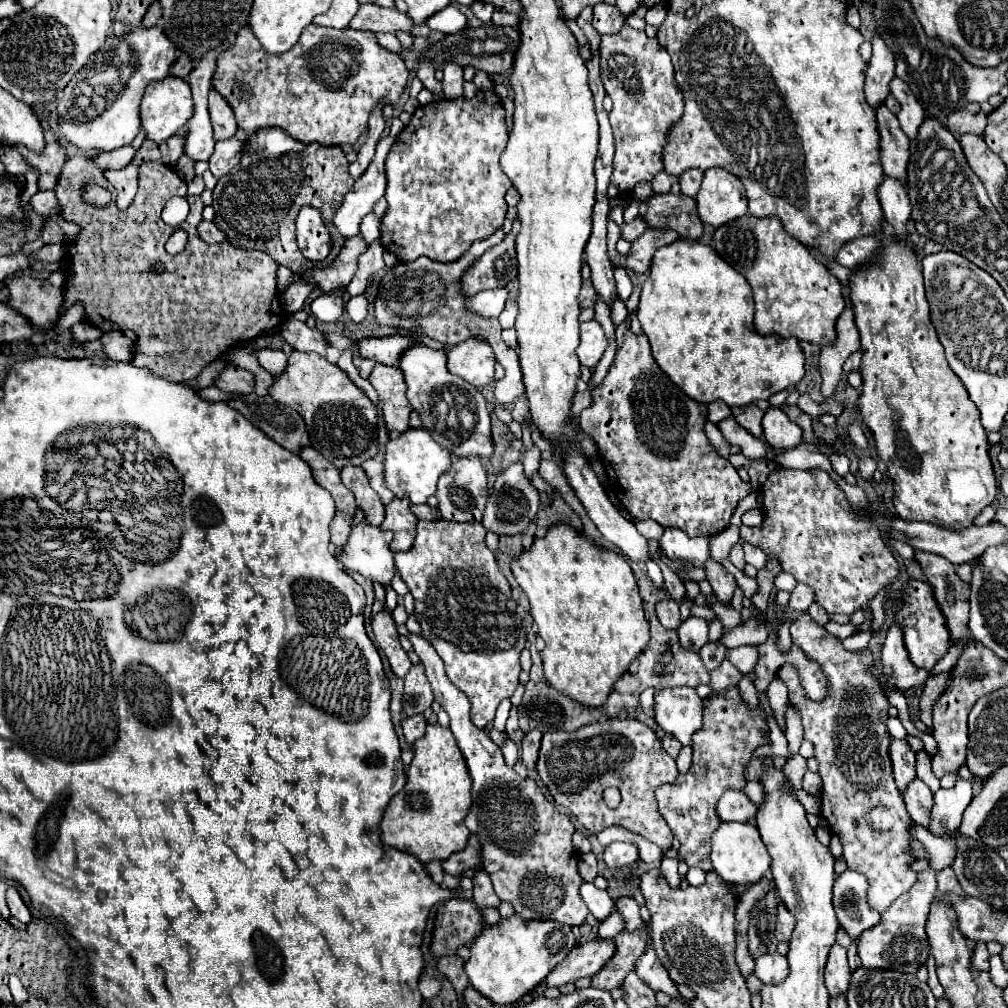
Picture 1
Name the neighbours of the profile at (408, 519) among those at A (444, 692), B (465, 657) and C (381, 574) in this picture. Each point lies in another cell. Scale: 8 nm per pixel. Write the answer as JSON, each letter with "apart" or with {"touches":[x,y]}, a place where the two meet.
{"A":"apart","B":{"touches":[413,541]},"C":{"touches":[391,539]}}

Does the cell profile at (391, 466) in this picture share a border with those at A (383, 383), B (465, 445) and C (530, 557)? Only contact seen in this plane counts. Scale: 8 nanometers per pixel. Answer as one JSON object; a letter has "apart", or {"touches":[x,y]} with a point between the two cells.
{"A":{"touches":[401,432]},"B":{"touches":[437,441]},"C":"apart"}

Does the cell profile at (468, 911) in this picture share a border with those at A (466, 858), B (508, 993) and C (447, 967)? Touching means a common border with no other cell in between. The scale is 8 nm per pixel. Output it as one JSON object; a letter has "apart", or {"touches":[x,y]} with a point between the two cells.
{"A":"apart","B":{"touches":[477,936]},"C":{"touches":[446,955]}}

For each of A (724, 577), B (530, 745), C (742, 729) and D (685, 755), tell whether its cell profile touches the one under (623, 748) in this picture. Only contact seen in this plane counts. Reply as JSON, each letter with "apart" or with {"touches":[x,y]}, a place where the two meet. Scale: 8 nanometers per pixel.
{"A":"apart","B":{"touches":[539,751]},"C":{"touches":[659,811]},"D":{"touches":[676,767]}}

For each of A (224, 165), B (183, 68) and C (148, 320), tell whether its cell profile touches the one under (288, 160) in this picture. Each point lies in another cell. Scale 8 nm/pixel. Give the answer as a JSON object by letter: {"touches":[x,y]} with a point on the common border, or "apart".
{"A":{"touches":[239,161]},"B":"apart","C":{"touches":[255,249]}}

